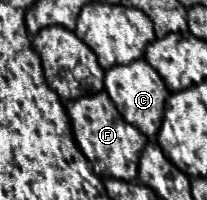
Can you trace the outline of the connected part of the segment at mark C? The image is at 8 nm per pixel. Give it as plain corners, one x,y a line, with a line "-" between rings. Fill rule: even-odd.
144,58
134,60
130,64
116,64
108,68
104,76
104,86
126,122
140,128
140,132
146,134
148,138
154,138
158,134
164,116
164,100
168,98
170,92
162,82
160,74

